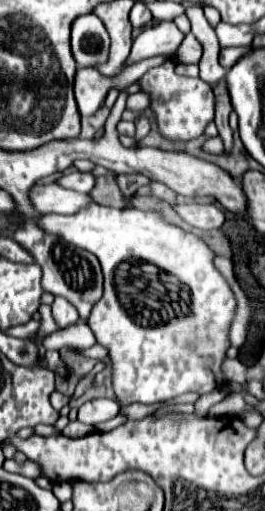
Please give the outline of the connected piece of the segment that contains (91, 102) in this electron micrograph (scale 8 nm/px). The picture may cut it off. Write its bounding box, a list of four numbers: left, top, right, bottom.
[74,57,164,117]

